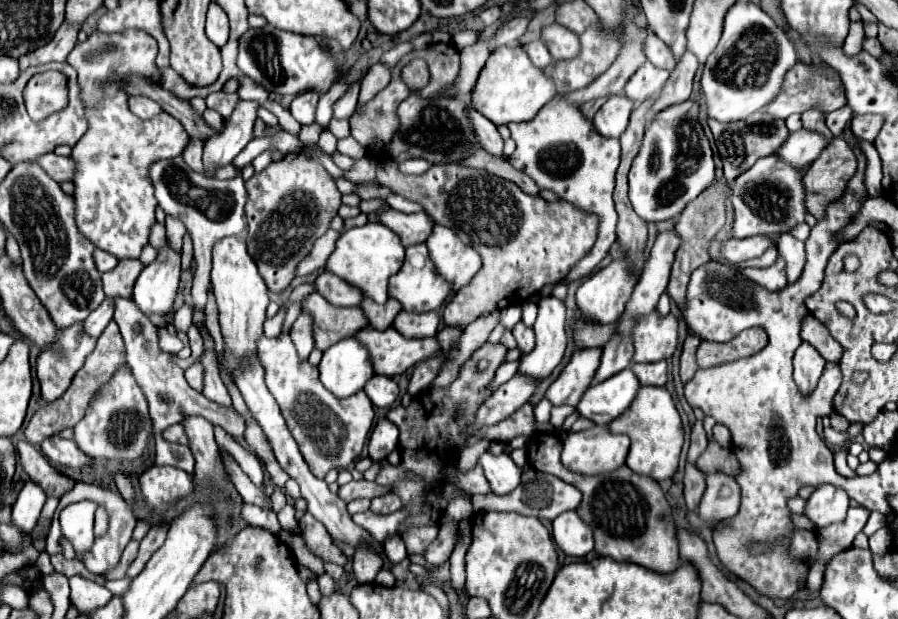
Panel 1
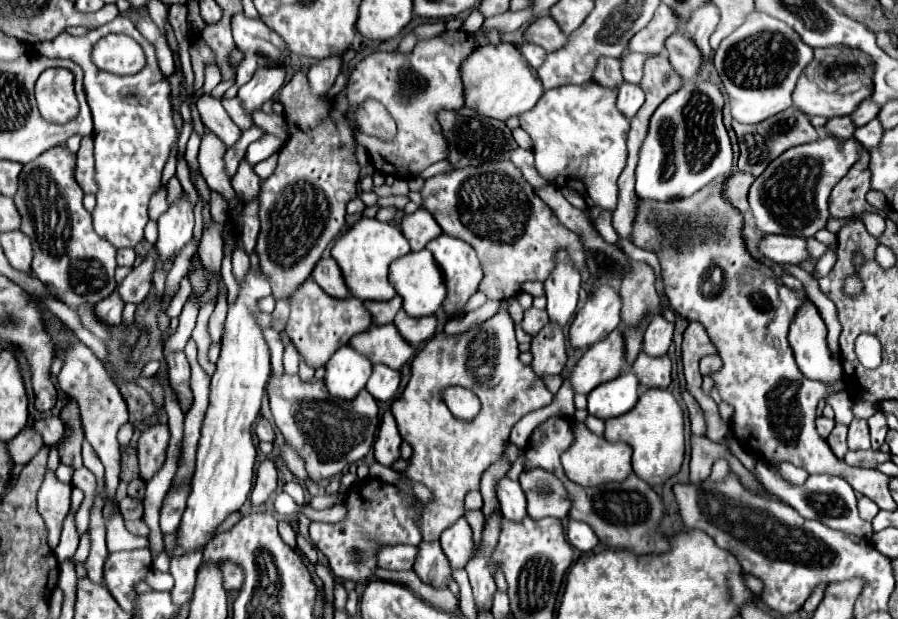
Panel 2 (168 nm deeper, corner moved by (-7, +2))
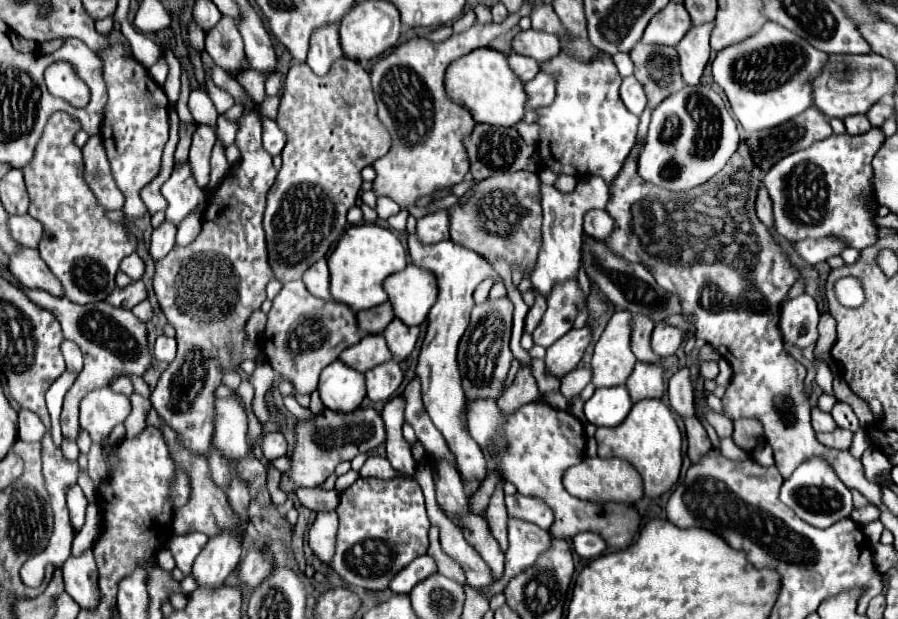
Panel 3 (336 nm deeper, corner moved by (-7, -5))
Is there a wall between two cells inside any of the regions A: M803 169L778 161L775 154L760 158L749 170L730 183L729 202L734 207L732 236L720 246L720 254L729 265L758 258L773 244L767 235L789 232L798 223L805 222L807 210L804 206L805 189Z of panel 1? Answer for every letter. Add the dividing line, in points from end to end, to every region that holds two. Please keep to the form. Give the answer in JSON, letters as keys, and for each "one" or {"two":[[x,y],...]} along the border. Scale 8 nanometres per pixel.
{"A":{"two":[[766,236],[761,234],[733,238]]}}

